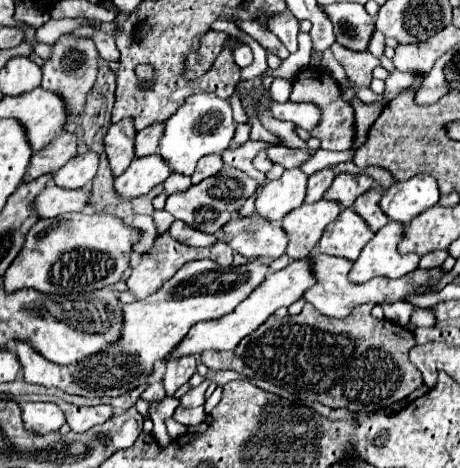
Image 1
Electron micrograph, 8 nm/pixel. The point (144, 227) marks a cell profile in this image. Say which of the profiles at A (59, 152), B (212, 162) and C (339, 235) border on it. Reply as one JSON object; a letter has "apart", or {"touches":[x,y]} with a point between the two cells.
{"A":"apart","B":"apart","C":"apart"}

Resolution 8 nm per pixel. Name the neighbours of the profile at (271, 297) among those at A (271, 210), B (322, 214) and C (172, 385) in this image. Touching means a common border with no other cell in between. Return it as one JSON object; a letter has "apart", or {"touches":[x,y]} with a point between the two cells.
{"A":"apart","B":{"touches":[301,258]},"C":{"touches":[185,355]}}

